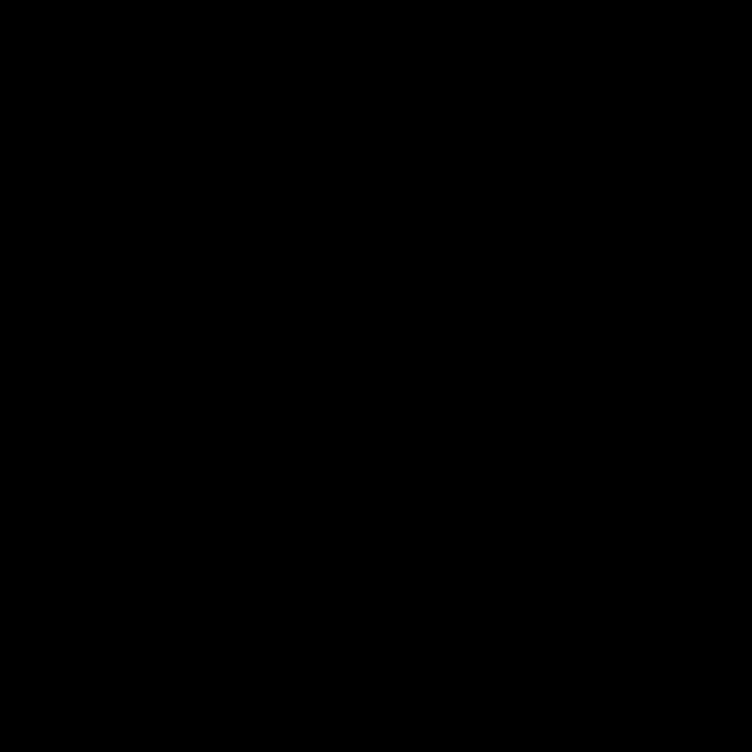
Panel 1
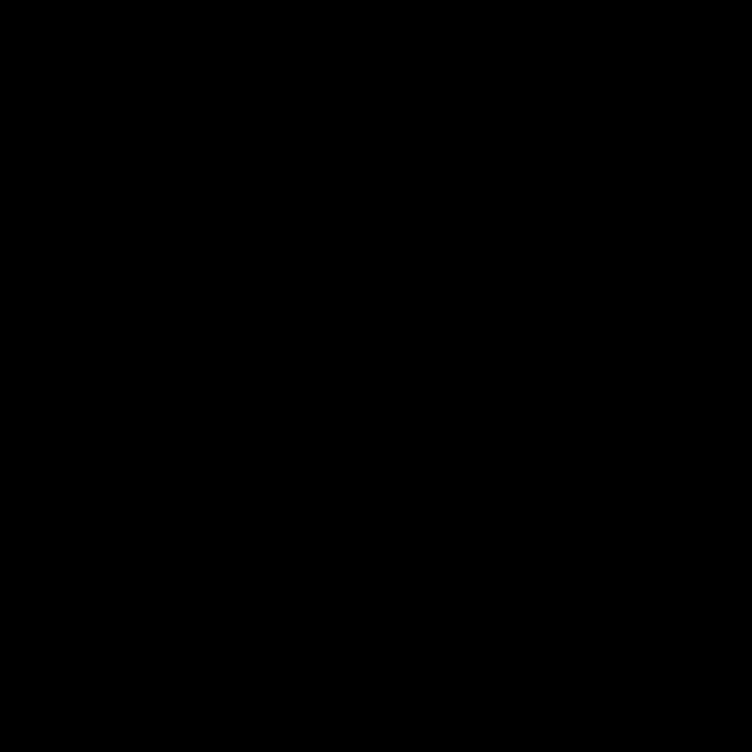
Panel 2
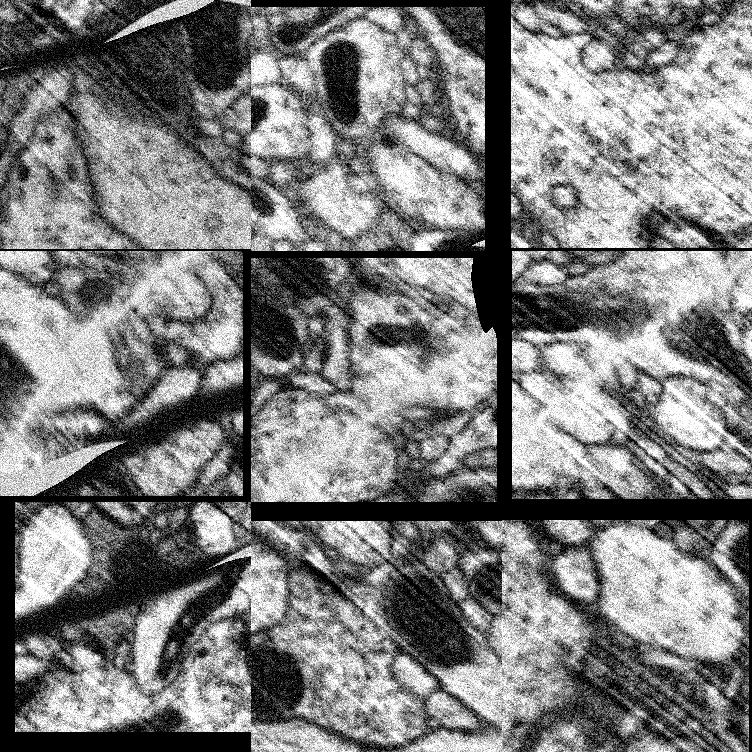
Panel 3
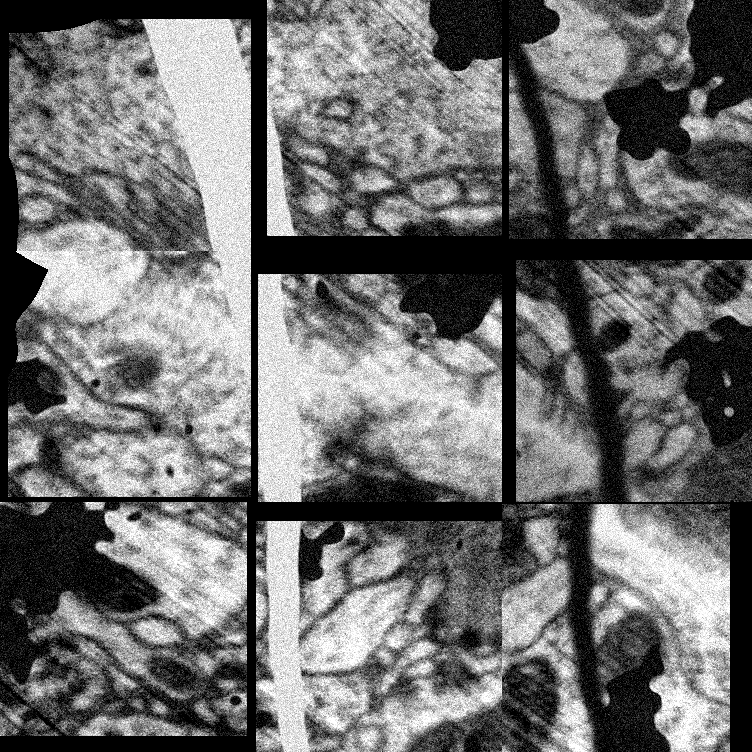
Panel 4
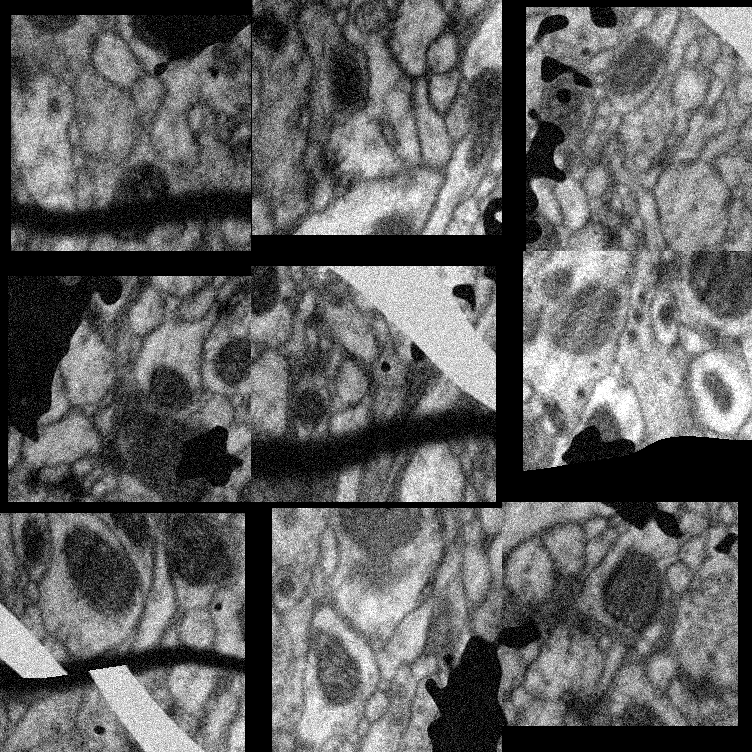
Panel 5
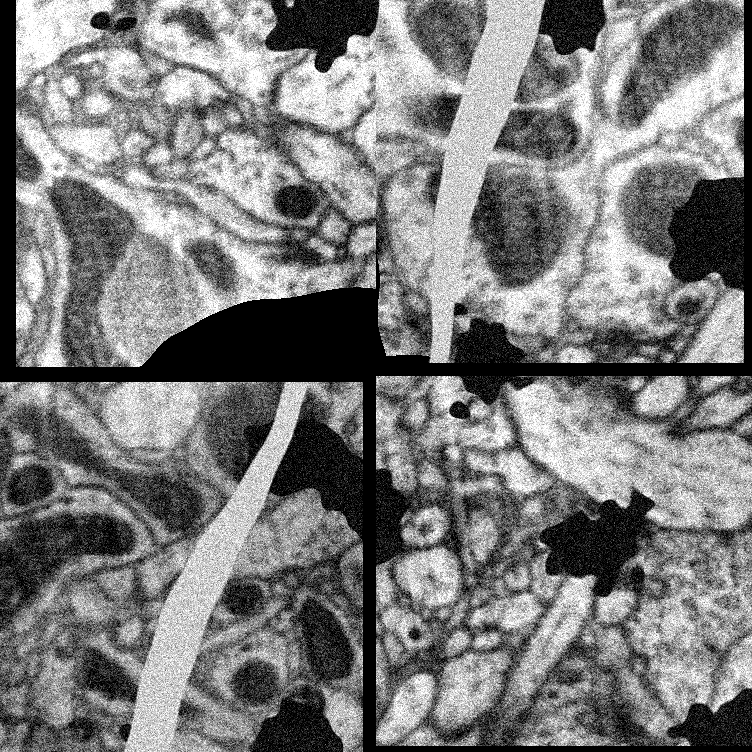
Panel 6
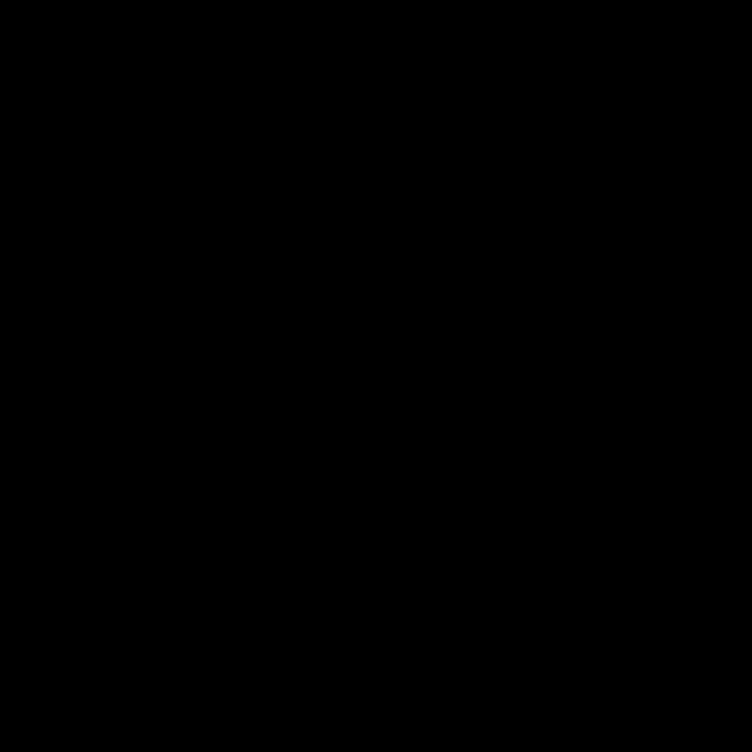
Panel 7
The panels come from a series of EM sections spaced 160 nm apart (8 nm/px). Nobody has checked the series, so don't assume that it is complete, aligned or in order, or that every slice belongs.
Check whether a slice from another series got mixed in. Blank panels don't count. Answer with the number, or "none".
5

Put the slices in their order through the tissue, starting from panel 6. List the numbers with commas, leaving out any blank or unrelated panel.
6, 4, 3

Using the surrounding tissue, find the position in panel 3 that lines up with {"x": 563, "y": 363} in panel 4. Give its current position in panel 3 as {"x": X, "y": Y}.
{"x": 647, "y": 395}

